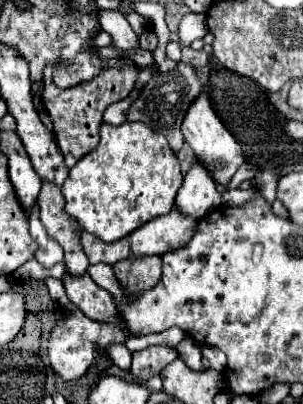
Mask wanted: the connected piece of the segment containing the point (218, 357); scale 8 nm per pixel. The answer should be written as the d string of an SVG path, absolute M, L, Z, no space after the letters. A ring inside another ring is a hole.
M204 346L204 348L202 348L202 356L208 358L212 370L218 370L218 372L224 372L224 370L226 370L226 354L224 354L222 350L212 348L212 346L210 346L210 348Z

